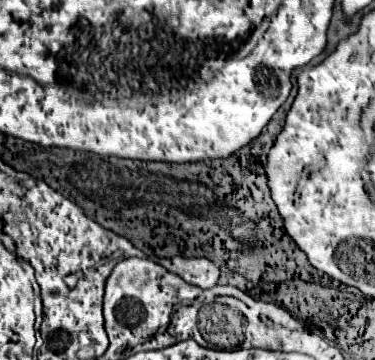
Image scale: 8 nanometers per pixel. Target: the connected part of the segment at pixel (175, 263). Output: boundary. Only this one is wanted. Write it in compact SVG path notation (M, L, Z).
M175 257L175 259L167 261L165 267L169 271L175 271L187 283L203 287L203 289L213 287L217 283L217 279L219 279L219 267L213 261L205 259L205 257L199 257L199 259Z

